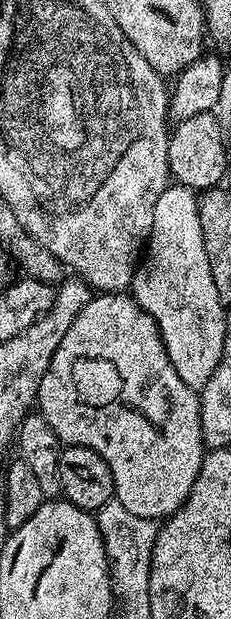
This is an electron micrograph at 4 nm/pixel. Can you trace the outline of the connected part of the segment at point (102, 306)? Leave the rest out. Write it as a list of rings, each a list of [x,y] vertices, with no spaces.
[[[98,293],[89,301],[87,308],[83,308],[83,312],[79,312],[79,316],[75,316],[75,324],[71,324],[67,336],[63,336],[63,344],[55,352],[55,356],[43,376],[43,384],[39,384],[36,405],[39,407],[39,413],[47,420],[47,424],[51,424],[55,428],[62,443],[70,446],[86,446],[99,452],[99,456],[103,456],[103,460],[107,460],[107,464],[111,468],[111,476],[115,480],[113,489],[115,501],[123,504],[123,508],[127,508],[127,512],[135,512],[135,516],[144,518],[164,520],[170,514],[174,514],[187,500],[187,496],[195,484],[195,476],[199,476],[199,468],[207,453],[201,427],[201,399],[198,391],[183,384],[183,380],[179,378],[179,372],[175,370],[175,364],[169,362],[161,333],[153,317],[128,293]]]

